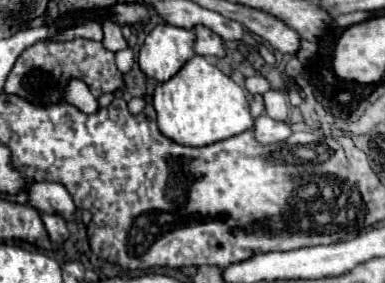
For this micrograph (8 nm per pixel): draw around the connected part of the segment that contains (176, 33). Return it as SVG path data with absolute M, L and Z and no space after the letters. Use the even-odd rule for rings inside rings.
M171 24L155 26L139 50L139 68L145 76L167 82L189 58L195 56L193 40L195 34L185 28Z

